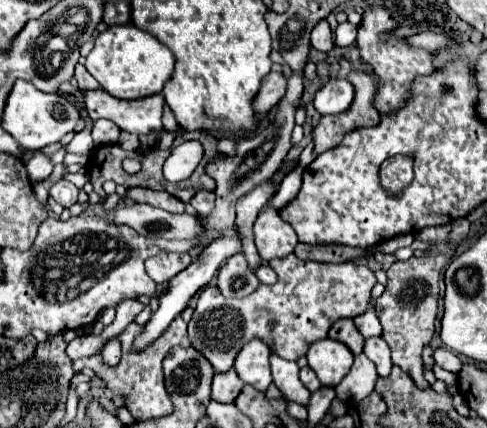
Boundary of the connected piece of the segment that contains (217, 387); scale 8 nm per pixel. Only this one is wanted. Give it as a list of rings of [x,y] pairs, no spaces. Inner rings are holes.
[[[234,369],[226,373],[216,373],[214,383],[212,383],[212,399],[220,403],[234,403],[236,395],[242,391],[244,383],[236,375]]]

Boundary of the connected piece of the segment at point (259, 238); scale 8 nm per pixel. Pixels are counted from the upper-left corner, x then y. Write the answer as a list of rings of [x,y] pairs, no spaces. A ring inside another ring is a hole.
[[[264,207],[254,223],[254,241],[260,257],[270,261],[294,253],[294,247],[298,245],[298,235],[276,209]]]

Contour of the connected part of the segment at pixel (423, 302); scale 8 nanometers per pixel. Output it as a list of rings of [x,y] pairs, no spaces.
[[[446,255],[410,257],[408,261],[396,261],[388,269],[386,291],[376,299],[376,313],[384,327],[382,337],[392,349],[392,363],[400,365],[420,389],[430,389],[424,379],[422,349],[434,337],[434,321],[438,315],[439,277],[444,265],[450,261]]]

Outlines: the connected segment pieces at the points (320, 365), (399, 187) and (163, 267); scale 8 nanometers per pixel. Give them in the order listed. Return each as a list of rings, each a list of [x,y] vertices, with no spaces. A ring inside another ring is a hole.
[[[320,339],[316,345],[310,345],[310,367],[326,387],[336,387],[344,375],[350,371],[354,361],[352,351],[344,343],[334,339]]]
[[[396,155],[380,165],[380,185],[391,194],[402,192],[414,177],[413,160]]]
[[[160,251],[160,255],[148,257],[146,259],[146,271],[148,275],[156,281],[156,285],[168,283],[174,275],[184,271],[190,265],[190,255],[188,253],[168,253]]]

